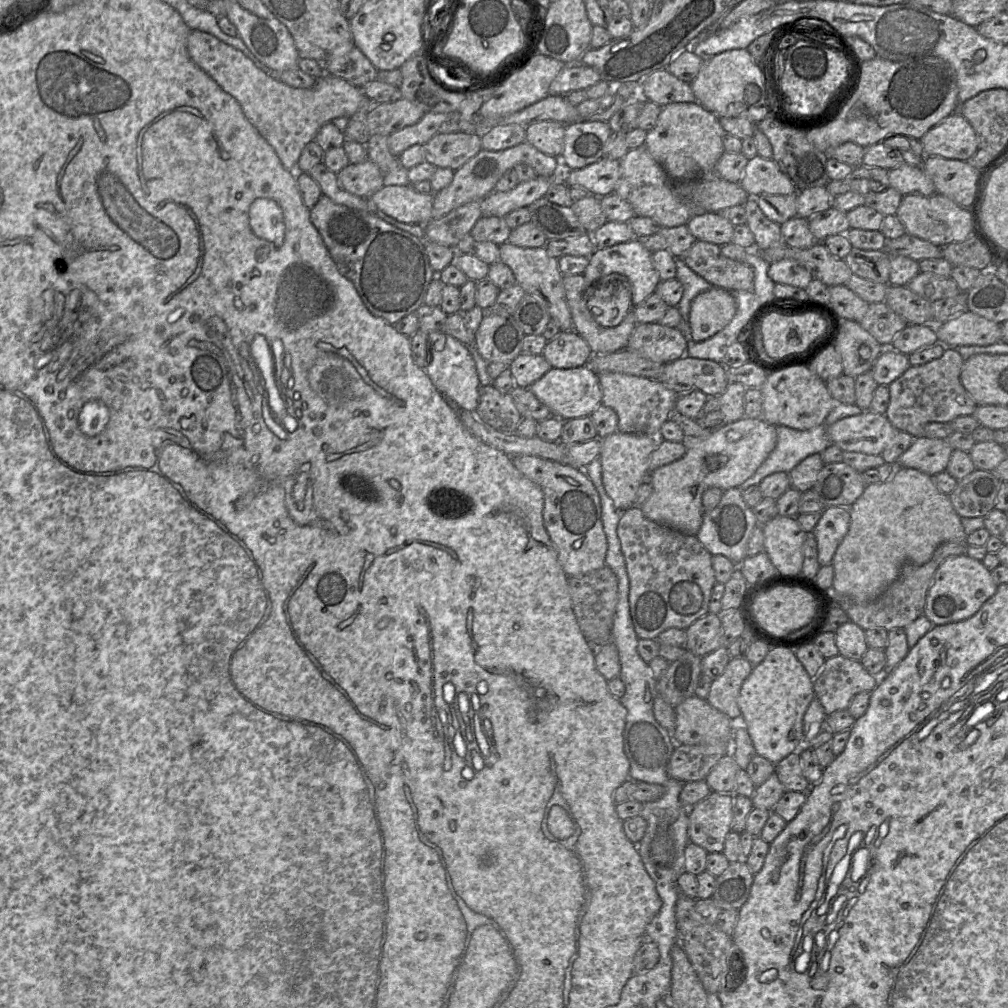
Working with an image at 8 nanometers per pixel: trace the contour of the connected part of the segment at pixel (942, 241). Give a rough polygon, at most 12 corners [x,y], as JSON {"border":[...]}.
{"border":[[939,193],[904,195],[906,233],[939,247],[970,237],[967,210]]}

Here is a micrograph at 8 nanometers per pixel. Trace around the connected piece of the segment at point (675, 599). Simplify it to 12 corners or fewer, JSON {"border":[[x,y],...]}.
{"border":[[621,512],[639,639],[709,613],[717,581],[696,536]]}

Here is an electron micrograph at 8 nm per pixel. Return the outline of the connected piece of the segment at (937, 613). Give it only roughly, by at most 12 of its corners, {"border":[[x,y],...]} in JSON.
{"border":[[982,561],[938,567],[924,615],[935,625],[972,617],[997,591]]}

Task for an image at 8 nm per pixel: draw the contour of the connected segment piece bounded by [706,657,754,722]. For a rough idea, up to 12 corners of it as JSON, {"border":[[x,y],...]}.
{"border":[[731,657],[706,700],[734,722],[737,699],[753,667]]}

